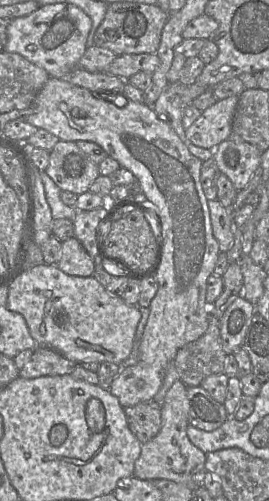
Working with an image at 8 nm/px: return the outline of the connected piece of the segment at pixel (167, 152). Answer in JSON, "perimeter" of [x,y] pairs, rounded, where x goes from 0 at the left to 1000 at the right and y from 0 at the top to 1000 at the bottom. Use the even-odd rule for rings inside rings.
{"perimeter":[[[186,154],[130,194],[130,226],[93,234],[93,244],[141,257],[175,259],[219,279],[268,283],[305,279],[364,287],[450,333],[494,345],[524,369],[528,385],[576,409],[602,433],[610,489],[599,527],[580,549],[587,579],[554,611],[554,633],[517,689],[517,717],[502,729],[454,735],[405,774],[465,814],[569,800],[602,768],[617,737],[647,721],[662,699],[766,663],[777,611],[788,609],[766,603],[770,559],[792,545],[818,497],[810,481],[792,471],[773,397],[747,367],[755,321],[725,313],[643,255],[584,232],[569,212],[494,204],[468,194],[468,210],[439,214],[379,198],[368,188],[283,172],[249,156]]]}

